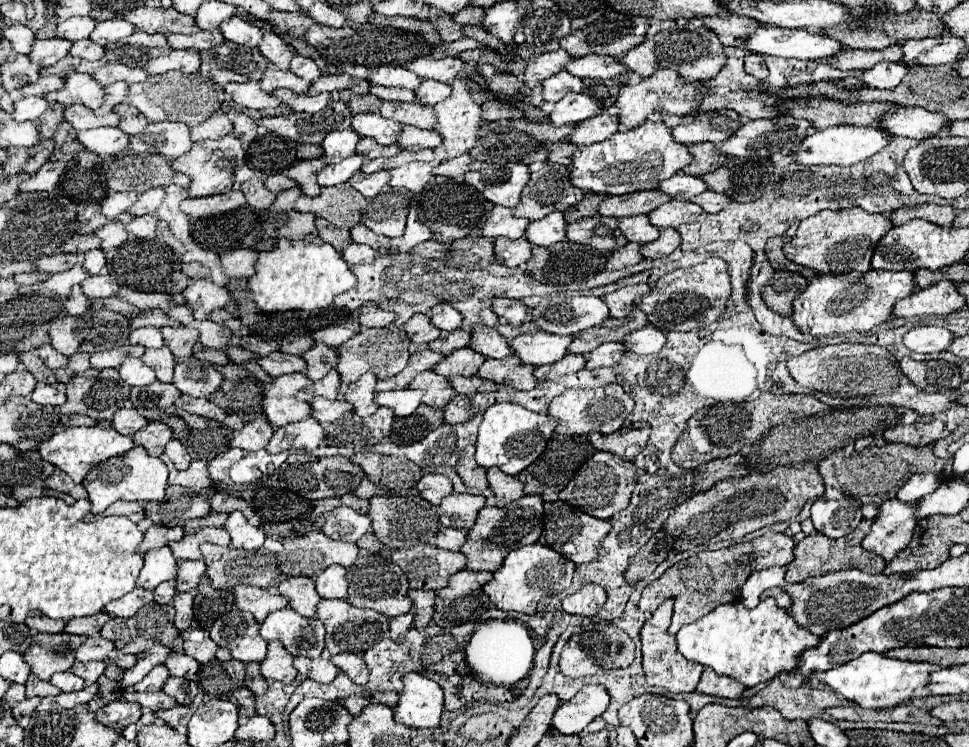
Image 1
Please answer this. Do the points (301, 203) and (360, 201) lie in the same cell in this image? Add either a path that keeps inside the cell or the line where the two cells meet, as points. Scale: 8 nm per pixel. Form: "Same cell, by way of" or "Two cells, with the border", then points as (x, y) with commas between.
Same cell, by way of (330, 210)

